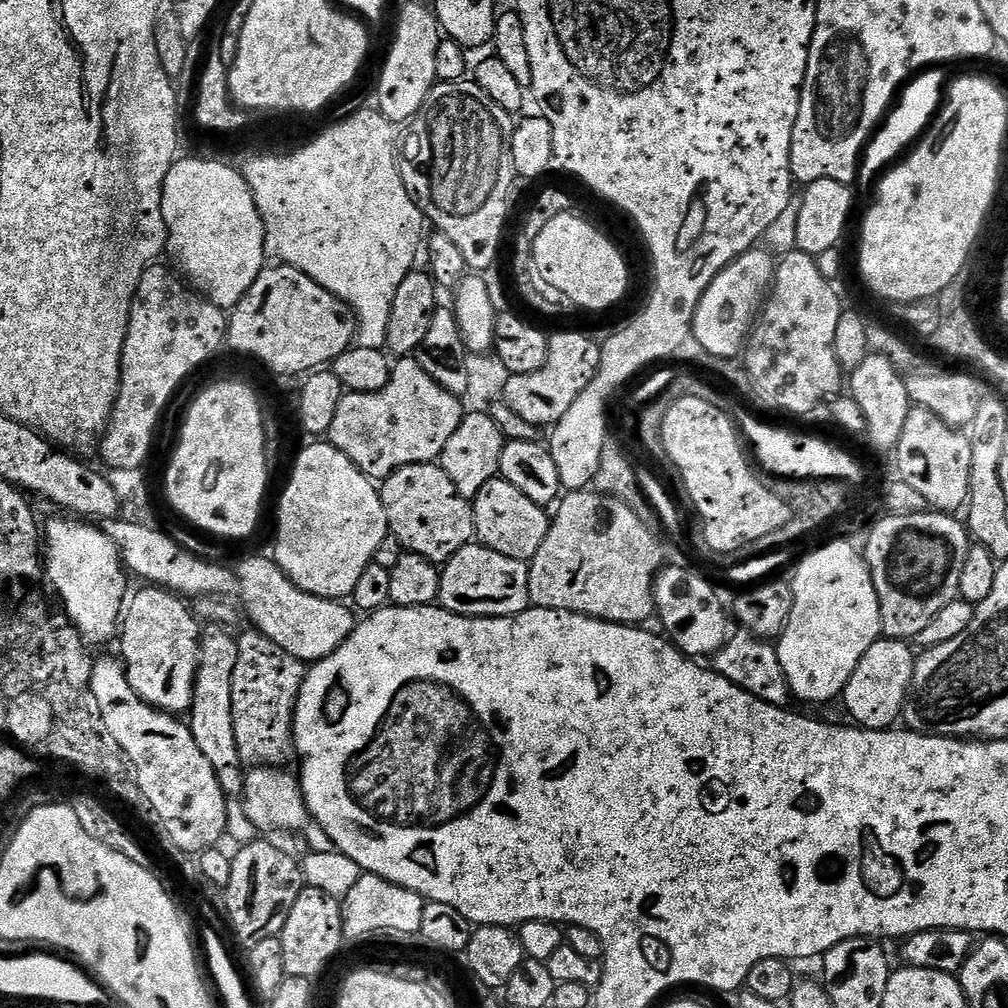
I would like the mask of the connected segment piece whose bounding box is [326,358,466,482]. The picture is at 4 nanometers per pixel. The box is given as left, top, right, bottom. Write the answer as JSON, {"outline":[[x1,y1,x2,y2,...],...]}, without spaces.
{"outline":[[400,358,392,364,390,382,384,388,377,392,348,392,342,397,326,440,342,450,369,480,383,482,400,468,439,461,450,434,458,430,464,415,461,397,434,382,422,370,419,359]]}

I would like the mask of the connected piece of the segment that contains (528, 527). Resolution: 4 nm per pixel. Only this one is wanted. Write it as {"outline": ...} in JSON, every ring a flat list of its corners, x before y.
{"outline":[[502,479,491,480,478,490,475,500,471,501,474,522,476,523,475,539,484,547,498,554,506,554,506,558,530,562,534,554,538,554,538,546,548,533,550,516,545,505,530,502,518,486,510,486,510,482]]}

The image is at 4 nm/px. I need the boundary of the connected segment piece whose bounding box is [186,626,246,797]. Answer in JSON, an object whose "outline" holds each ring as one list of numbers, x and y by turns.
{"outline":[[208,626,200,633,200,661,196,668,190,715,186,723,194,734,194,742,198,742,198,750,202,750,210,761,218,778,218,786,222,786,225,796,239,797,244,789,246,767,235,745,234,720,231,718,231,678,237,665,238,646,237,637,228,632,231,631,224,626]]}

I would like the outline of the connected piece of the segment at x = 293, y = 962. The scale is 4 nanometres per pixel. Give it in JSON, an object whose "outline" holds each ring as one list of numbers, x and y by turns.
{"outline":[[305,886,298,894,298,902,290,906,286,926,280,931,282,962,285,976,297,976,312,980,340,952,345,943,342,930,341,901,320,889]]}

